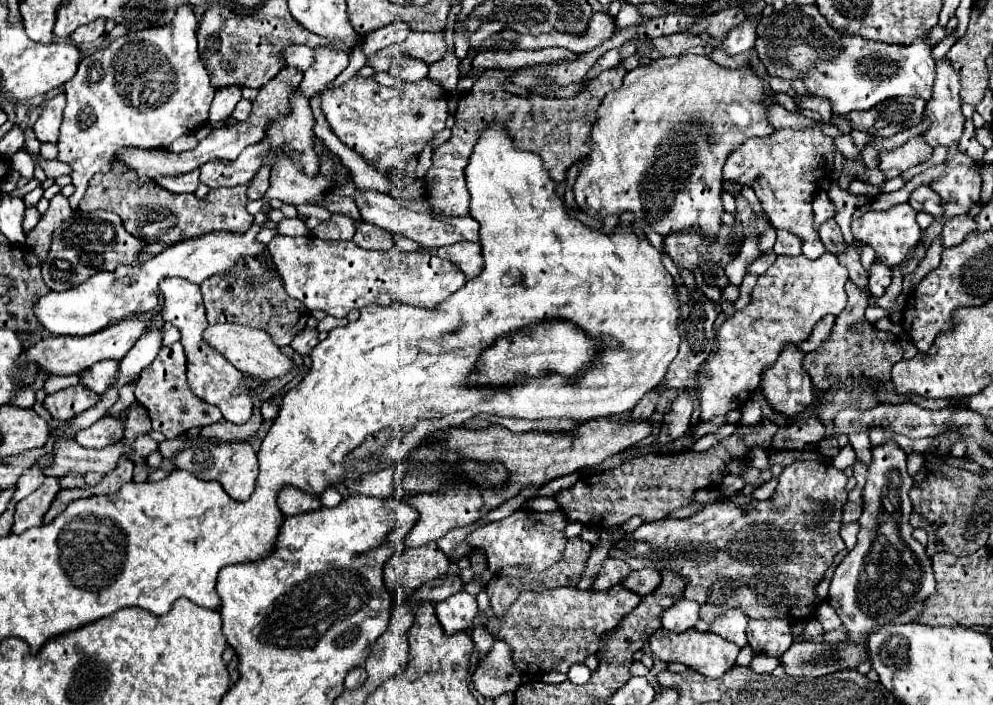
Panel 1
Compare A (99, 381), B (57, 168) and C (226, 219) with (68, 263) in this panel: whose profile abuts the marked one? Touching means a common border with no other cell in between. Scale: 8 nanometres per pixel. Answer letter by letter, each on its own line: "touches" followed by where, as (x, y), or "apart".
A: apart
B: apart
C: touches (120, 220)

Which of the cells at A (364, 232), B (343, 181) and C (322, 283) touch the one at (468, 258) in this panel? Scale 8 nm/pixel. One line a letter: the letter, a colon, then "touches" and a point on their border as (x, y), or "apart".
A: apart
B: touches (454, 242)
C: touches (460, 271)

